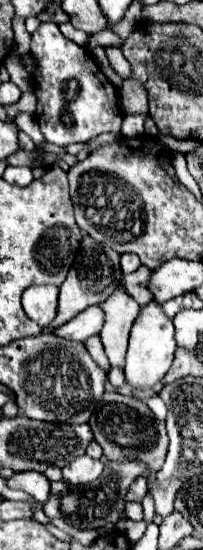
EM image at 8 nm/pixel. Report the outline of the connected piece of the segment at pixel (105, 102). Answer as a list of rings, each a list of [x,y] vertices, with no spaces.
[[[40,23],[32,33],[32,53],[38,57],[38,71],[34,73],[34,93],[38,97],[36,119],[48,143],[66,147],[72,143],[88,143],[100,133],[120,133],[122,113],[118,109],[116,87],[102,77],[90,53],[66,39],[58,25]]]

